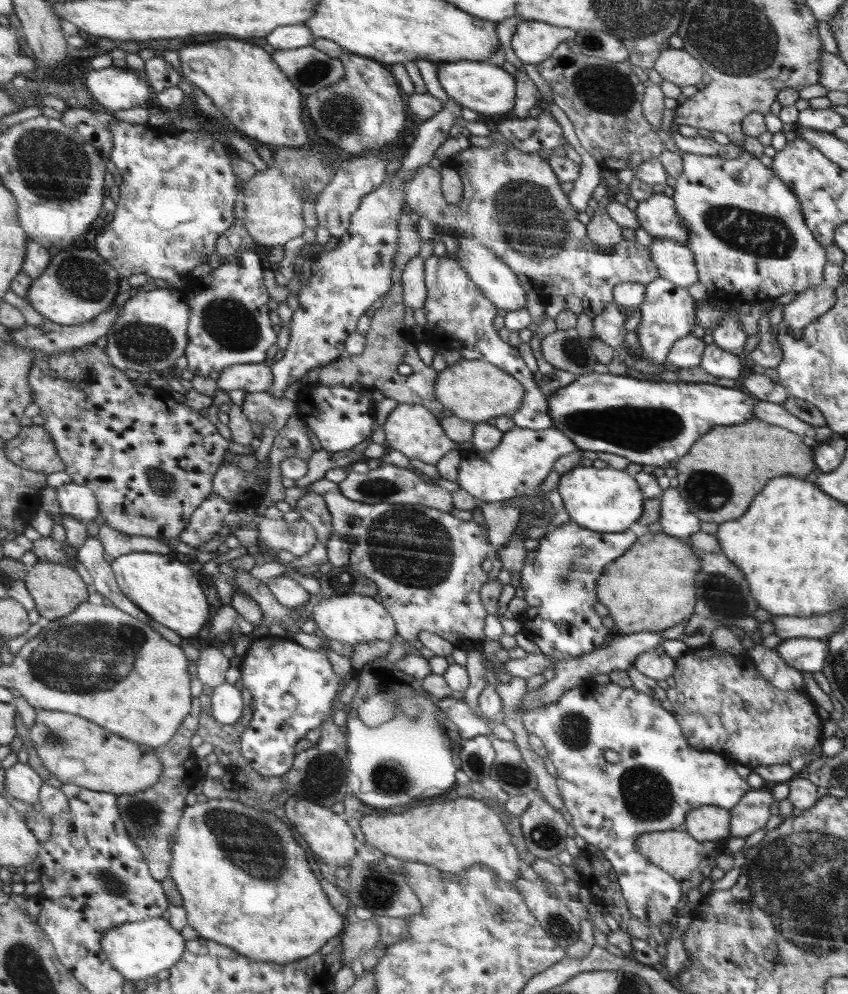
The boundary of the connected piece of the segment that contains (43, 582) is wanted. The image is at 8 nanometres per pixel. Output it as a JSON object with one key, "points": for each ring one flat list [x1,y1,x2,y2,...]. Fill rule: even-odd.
{"points":[[39,560,25,579,27,588,36,601,36,607,44,622,52,622,73,615,77,608,88,602,90,590,84,578,68,564,56,564,50,560]]}

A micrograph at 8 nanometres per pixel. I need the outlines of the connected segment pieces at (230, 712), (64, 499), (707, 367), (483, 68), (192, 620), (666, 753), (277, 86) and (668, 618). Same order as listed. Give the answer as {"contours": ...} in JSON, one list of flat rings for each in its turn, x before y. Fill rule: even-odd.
{"contours":[[[225,683,216,688,211,697,214,706,214,717,224,724,238,722,244,716,246,700,244,692,236,684]],[[72,482,60,486,58,495,63,512,80,517,87,525,101,514,101,504,93,488]],[[711,343,705,348,699,364,708,374,718,378,738,378,742,372,742,364,738,355]],[[458,61,447,62,437,70,437,78,449,98,458,101,460,106,475,110,481,117,485,114,508,112,514,108,514,82,513,73,498,67,493,61]],[[132,552,113,563,122,590,150,617,178,632,196,637,206,624,212,623,212,608,202,582,196,578,193,564,186,558,158,552]],[[592,679,591,684,582,683,579,686,570,688,566,693,563,693,563,696,556,703,551,703,543,708,526,712,523,717,523,725,528,733,538,736,546,747,547,756,557,771,555,779,558,790,562,795,562,801,564,801,566,810,568,810,570,816,572,816,571,824,576,834,582,836,588,845,593,844,597,848,600,848,606,860,612,864,612,868,616,871,618,884,623,897,628,903,628,912,638,918,644,927,648,925,662,925,668,927,671,925,675,920,675,907,681,902,682,888,680,887,680,882,674,879,673,876,670,876,669,872,662,870,662,868,656,866,656,864,649,861,645,856,642,856,641,853,637,851,637,839,648,832,669,831,679,828,680,824,685,821,686,815,696,808,712,806,731,809,736,807,740,800,748,794,748,790,750,790,748,782,742,780,742,778,734,772,734,766,726,764,726,762,720,758,720,755,716,756,716,753,712,754,710,750,694,750,693,745,690,745,689,741,686,740,680,722,676,722,676,718,660,706,660,700,656,700,656,697,641,692,640,689,623,688,613,683,601,686],[606,750,614,750,614,752,617,752,618,757,620,757,620,762,617,764,608,763,604,758,604,752,606,752]],[[232,38,219,41,188,43,179,51,181,66,185,76,202,92,208,95,222,114,229,119,240,131,262,144,278,145,280,147,306,147,306,132,300,118,299,89,289,80,282,68,270,58,268,52,246,39]],[[664,532,646,534,637,538,638,544,622,555,618,564,606,567,606,576,602,576,602,588,598,588,598,602,609,610,609,614,618,628,619,634,665,631,694,615,696,604,696,585,694,578,700,568,700,557,692,551,689,538,677,537]]]}

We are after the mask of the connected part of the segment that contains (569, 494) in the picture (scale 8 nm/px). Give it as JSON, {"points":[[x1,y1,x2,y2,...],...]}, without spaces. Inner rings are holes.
{"points":[[578,466,560,476,558,492,571,520,596,532,622,532,632,526,645,512,645,498,636,480,626,470,612,467,598,469]]}

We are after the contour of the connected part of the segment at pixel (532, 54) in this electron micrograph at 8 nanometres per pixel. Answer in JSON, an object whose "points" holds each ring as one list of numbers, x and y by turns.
{"points":[[520,21,512,37,514,54,523,64,537,66,544,62,560,42,573,39,578,31,540,21]]}

